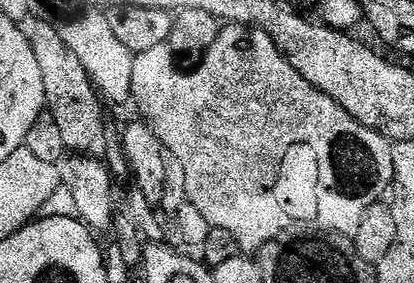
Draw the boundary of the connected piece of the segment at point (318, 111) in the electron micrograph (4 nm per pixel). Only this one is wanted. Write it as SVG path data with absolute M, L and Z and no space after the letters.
M236 25L234 27L223 27L220 28L219 38L215 40L213 43L213 47L207 50L205 56L202 58L203 66L200 67L196 73L191 75L185 75L181 70L175 66L175 61L177 61L176 54L171 52L170 44L162 45L161 47L153 47L153 51L145 51L144 53L138 54L135 58L135 62L133 63L133 79L132 79L132 98L134 104L139 104L139 113L144 117L146 128L151 129L157 135L157 139L161 139L161 143L163 144L163 148L167 150L168 154L172 158L177 157L179 159L179 165L183 168L182 176L185 178L185 193L189 198L189 201L192 205L195 205L196 211L198 211L201 215L208 220L208 223L211 224L212 230L218 231L219 229L223 233L228 233L229 236L232 237L233 240L236 241L237 244L240 245L240 250L243 251L251 251L247 249L259 249L262 245L267 245L270 241L275 241L278 239L282 233L291 233L294 229L307 229L313 225L315 225L316 234L319 235L327 235L323 233L347 233L347 235L354 235L356 231L361 227L361 221L365 219L365 215L369 211L369 207L373 207L374 205L380 204L384 200L383 197L387 192L390 191L391 185L396 184L395 179L395 164L393 163L393 145L392 142L388 141L386 137L381 136L376 129L370 129L369 127L365 127L361 123L357 121L349 113L349 111L342 109L341 106L335 102L333 99L329 97L329 95L322 93L320 89L315 87L313 83L309 81L309 79L305 79L305 75L301 73L301 71L295 69L293 67L293 63L287 60L282 49L276 45L274 38L269 36L265 31L261 31L260 29L252 29L246 25Z

